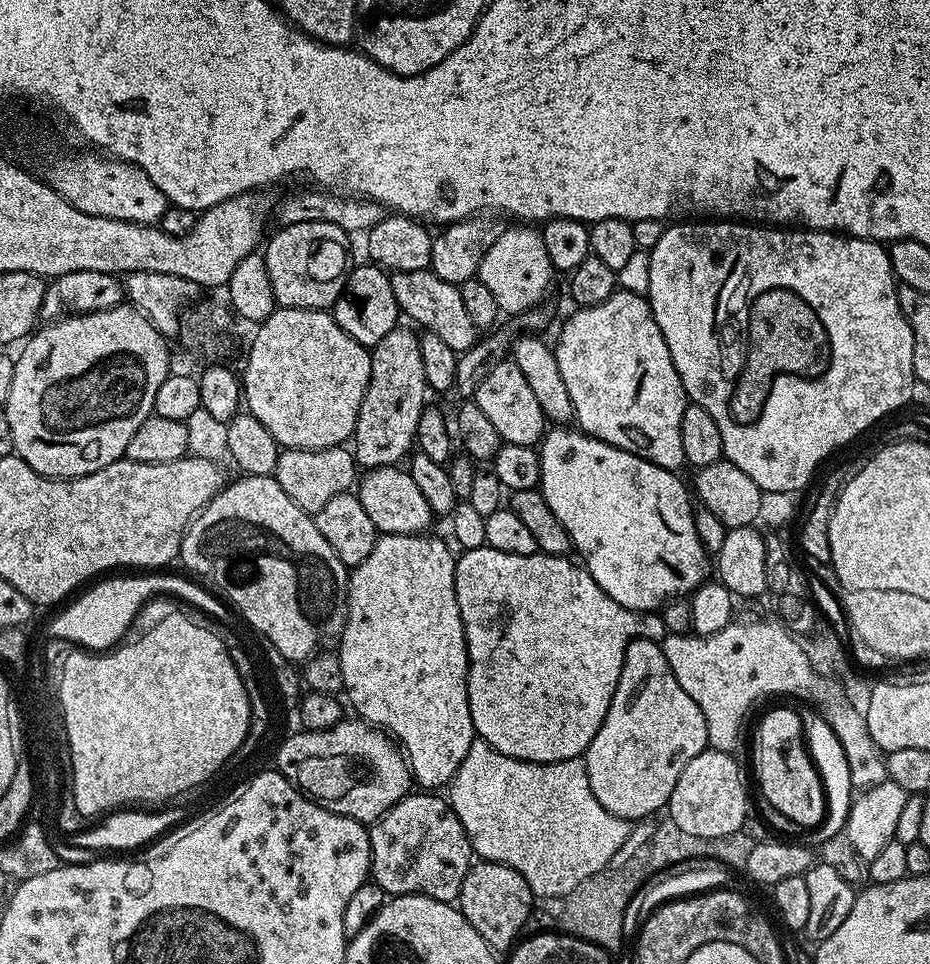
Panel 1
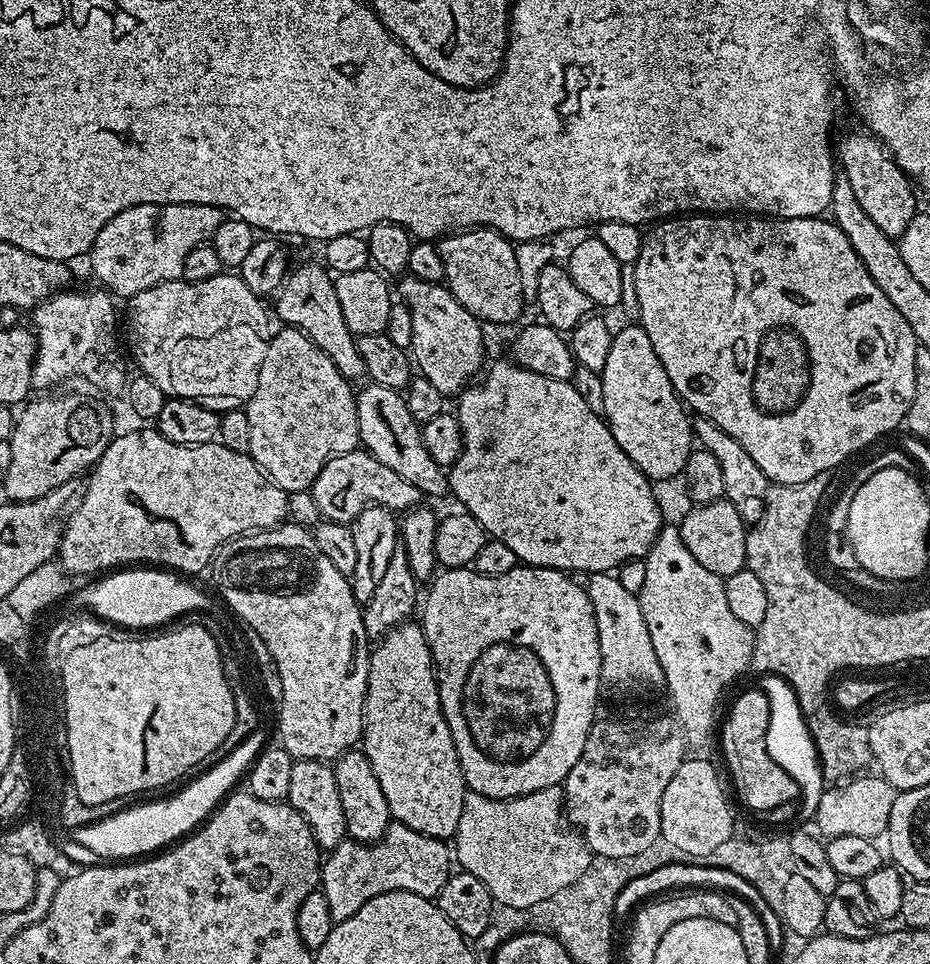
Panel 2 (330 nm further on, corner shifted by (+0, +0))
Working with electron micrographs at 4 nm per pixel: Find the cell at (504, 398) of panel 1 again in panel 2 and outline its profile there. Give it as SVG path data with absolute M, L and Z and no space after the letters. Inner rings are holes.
M405 275L400 282L399 299L410 310L410 360L415 371L425 376L434 386L434 390L441 392L445 398L459 397L481 375L486 364L485 329L481 321L472 316L470 310L462 306L462 302L458 302L458 298L454 298L452 291L443 283L422 282L410 275Z

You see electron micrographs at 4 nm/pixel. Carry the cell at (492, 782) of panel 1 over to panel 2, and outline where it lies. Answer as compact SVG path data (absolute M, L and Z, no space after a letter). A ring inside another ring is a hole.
M560 786L515 796L513 800L499 800L469 791L462 802L462 818L458 818L454 837L455 863L463 871L474 874L478 882L483 882L495 903L529 908L533 901L544 899L557 888L563 888L569 880L575 880L588 864L584 845L575 836L563 831L565 819L564 790Z

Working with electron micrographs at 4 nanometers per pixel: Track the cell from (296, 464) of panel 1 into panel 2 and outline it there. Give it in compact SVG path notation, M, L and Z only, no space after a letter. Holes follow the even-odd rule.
M363 450L330 458L326 466L318 470L318 478L314 478L310 491L323 519L346 525L351 525L352 520L358 518L358 514L362 514L362 510L371 504L380 504L383 508L403 514L408 509L417 507L422 500L422 493L410 486L406 478L398 478L390 466L382 466L378 458Z

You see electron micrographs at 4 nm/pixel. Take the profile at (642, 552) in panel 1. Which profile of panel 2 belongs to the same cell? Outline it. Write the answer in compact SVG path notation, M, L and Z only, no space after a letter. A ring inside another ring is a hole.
M508 358L498 361L497 364L491 364L487 365L479 382L473 383L460 393L458 397L460 405L454 408L454 415L460 421L460 433L464 439L460 457L450 469L450 492L453 497L456 495L460 499L459 507L467 510L483 526L485 533L491 539L506 542L506 546L514 550L517 561L524 566L559 568L561 572L569 574L576 574L575 572L591 574L612 572L626 562L644 559L648 555L650 546L654 546L662 527L660 504L652 493L653 481L649 480L642 470L638 470L638 466L630 462L626 450L622 450L622 446L614 442L614 434L608 428L608 421L599 411L592 412L587 398L575 388L575 383L534 374L530 370L519 368Z

